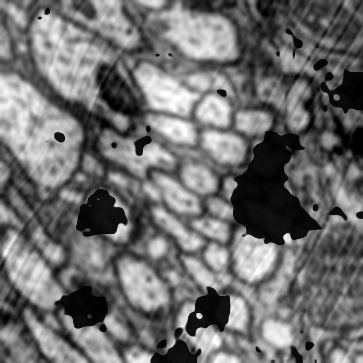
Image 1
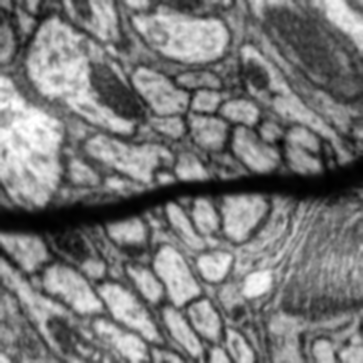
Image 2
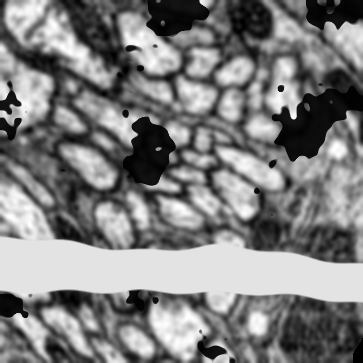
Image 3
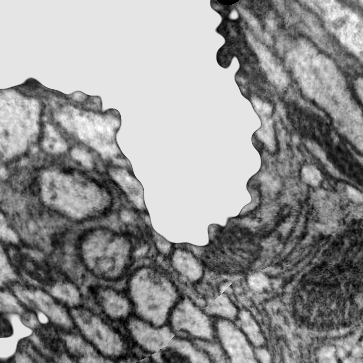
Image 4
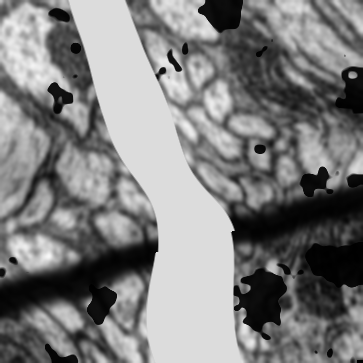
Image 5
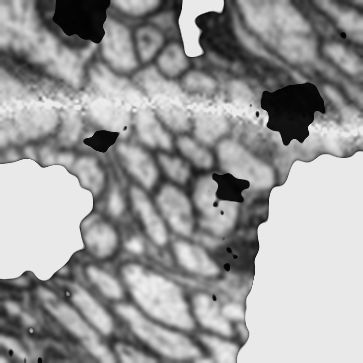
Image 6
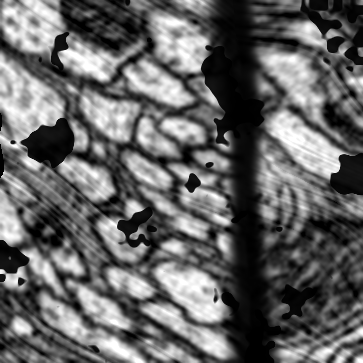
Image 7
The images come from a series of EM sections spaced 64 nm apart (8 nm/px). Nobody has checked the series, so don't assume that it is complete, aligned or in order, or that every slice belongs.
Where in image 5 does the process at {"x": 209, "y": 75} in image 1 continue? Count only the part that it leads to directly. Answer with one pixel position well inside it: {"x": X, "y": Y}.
{"x": 199, "y": 68}

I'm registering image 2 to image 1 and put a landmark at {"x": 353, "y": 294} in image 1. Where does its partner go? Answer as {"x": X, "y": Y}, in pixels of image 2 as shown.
{"x": 350, "y": 269}

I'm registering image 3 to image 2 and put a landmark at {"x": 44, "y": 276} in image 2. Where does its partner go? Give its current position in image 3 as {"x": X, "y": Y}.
{"x": 50, "y": 320}

